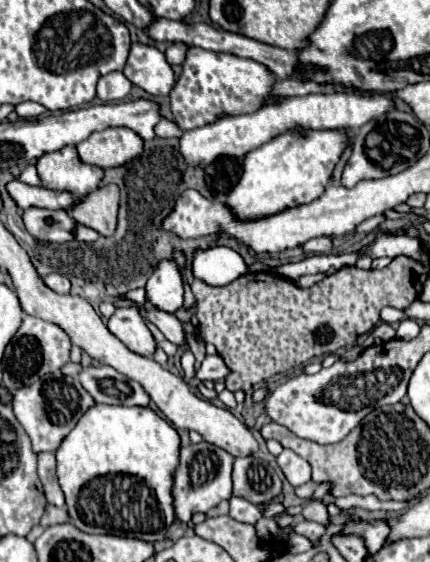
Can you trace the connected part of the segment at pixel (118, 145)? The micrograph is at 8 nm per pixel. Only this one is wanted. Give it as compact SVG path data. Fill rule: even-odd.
M106 128L102 132L92 132L76 150L84 162L106 170L140 156L142 138L128 128Z

